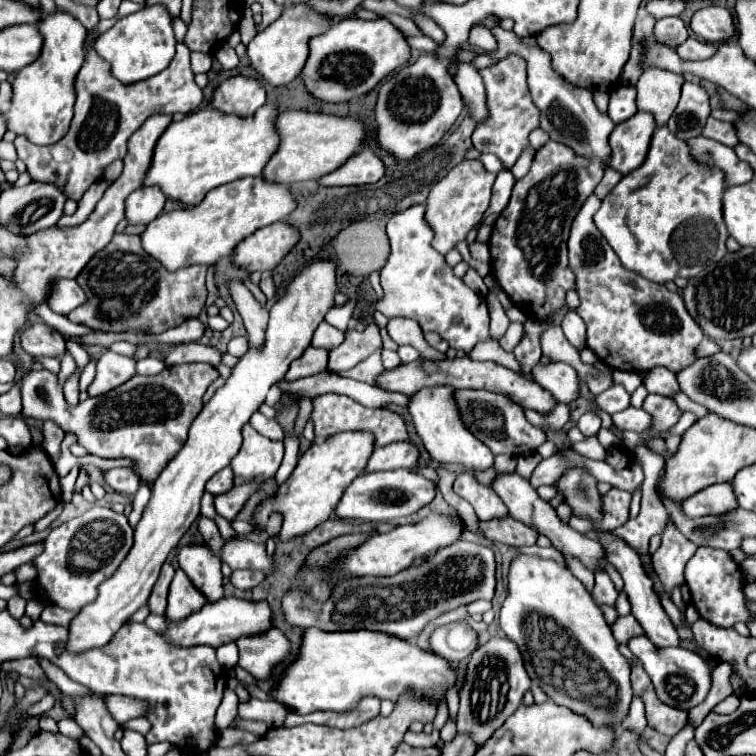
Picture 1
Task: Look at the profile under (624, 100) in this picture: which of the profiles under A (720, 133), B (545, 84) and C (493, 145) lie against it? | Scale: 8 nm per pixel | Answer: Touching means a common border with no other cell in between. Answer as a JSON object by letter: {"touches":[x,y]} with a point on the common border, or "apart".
{"A":"apart","B":{"touches":[610,118]},"C":"apart"}

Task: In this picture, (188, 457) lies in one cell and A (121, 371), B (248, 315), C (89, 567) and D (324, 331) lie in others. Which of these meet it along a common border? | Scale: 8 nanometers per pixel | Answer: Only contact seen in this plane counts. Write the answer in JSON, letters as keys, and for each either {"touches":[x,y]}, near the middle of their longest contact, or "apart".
{"A":"apart","B":{"touches":[264,334]},"C":{"touches":[113,572]},"D":{"touches":[314,330]}}

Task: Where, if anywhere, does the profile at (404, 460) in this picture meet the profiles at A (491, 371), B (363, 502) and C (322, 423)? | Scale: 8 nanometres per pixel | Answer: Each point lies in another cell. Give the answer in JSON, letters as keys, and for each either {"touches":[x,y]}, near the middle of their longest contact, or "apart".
{"A":"apart","B":{"touches":[387,470]},"C":{"touches":[391,443]}}

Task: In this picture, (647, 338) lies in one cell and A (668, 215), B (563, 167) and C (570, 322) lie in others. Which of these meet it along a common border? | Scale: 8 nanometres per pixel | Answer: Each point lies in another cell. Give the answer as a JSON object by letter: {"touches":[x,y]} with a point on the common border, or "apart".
{"A":{"touches":[615,252]},"B":{"touches":[568,240]},"C":{"touches":[585,326]}}

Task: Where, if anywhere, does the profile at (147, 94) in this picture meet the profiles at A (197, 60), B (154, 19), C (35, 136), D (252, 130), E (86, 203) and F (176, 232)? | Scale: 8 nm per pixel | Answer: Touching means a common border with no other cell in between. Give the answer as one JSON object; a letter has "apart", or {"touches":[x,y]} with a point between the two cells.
{"A":{"touches":[190,64]},"B":{"touches":[131,83]},"C":{"touches":[72,113]},"D":{"touches":[193,110]},"E":{"touches":[87,188]},"F":"apart"}

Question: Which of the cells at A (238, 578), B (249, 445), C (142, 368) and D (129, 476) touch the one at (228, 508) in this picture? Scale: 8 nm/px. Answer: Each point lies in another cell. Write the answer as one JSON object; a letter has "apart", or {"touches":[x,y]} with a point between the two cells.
{"A":"apart","B":{"touches":[249,482]},"C":"apart","D":"apart"}

